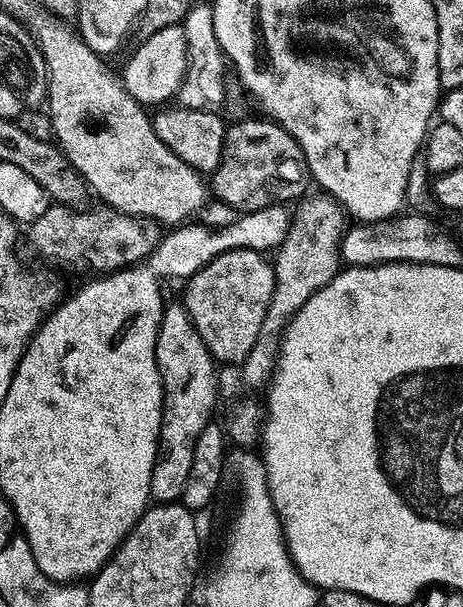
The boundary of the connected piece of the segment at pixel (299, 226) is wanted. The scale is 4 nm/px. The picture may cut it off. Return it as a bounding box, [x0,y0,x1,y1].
[241,192,349,387]

